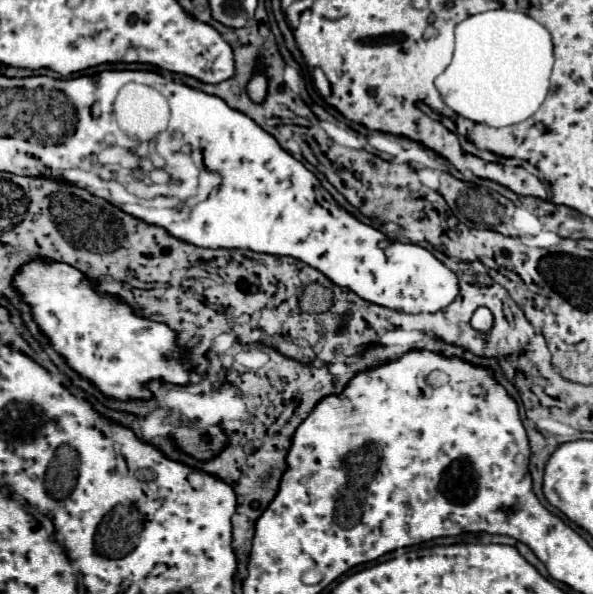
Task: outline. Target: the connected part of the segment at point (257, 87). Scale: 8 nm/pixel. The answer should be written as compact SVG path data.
M257 74L257 76L249 82L247 92L249 92L249 98L251 98L253 102L263 102L265 96L267 96L267 80L265 80L265 76Z

